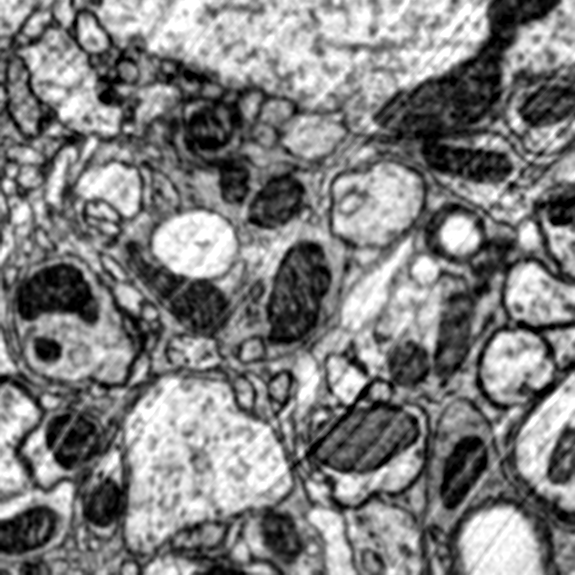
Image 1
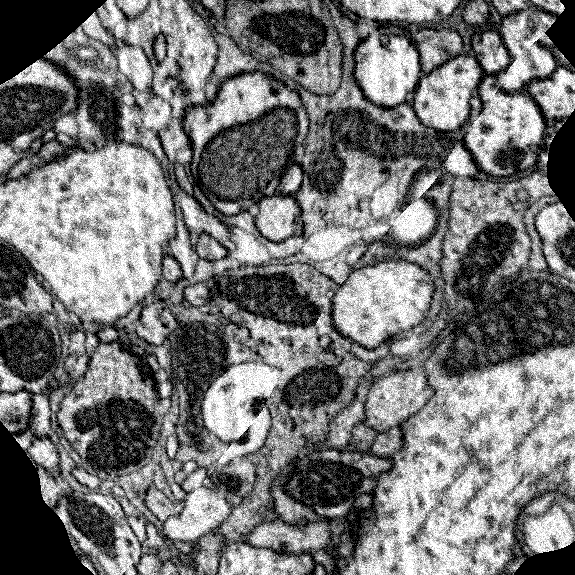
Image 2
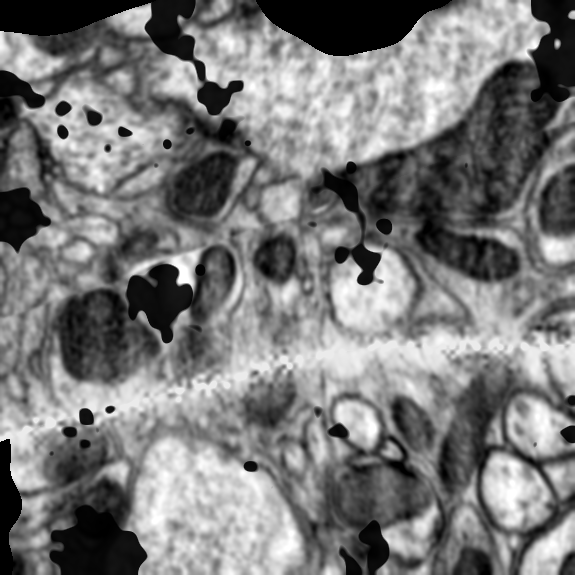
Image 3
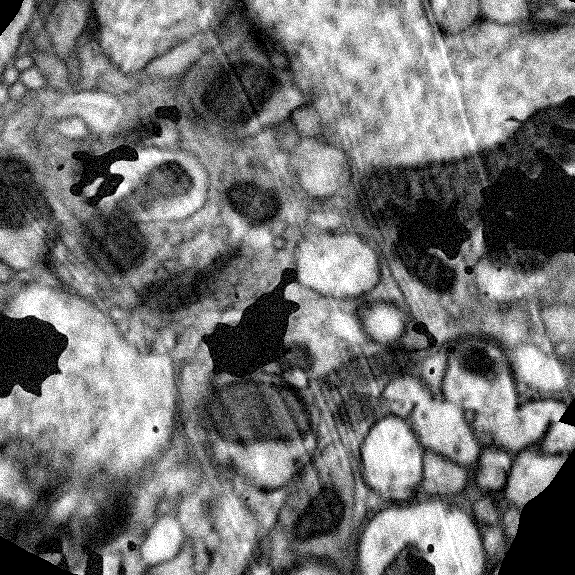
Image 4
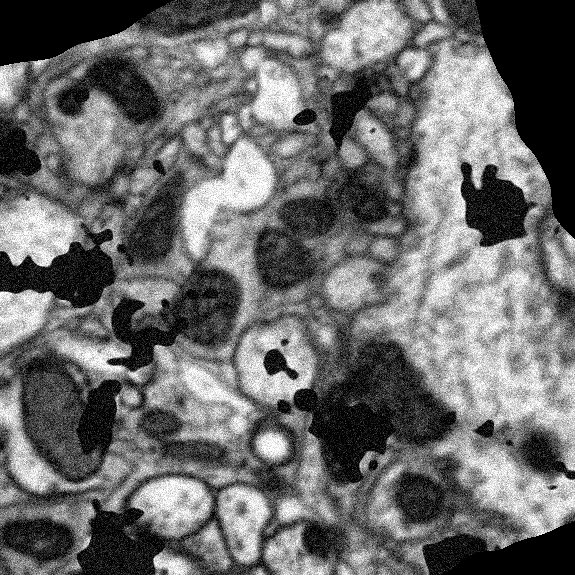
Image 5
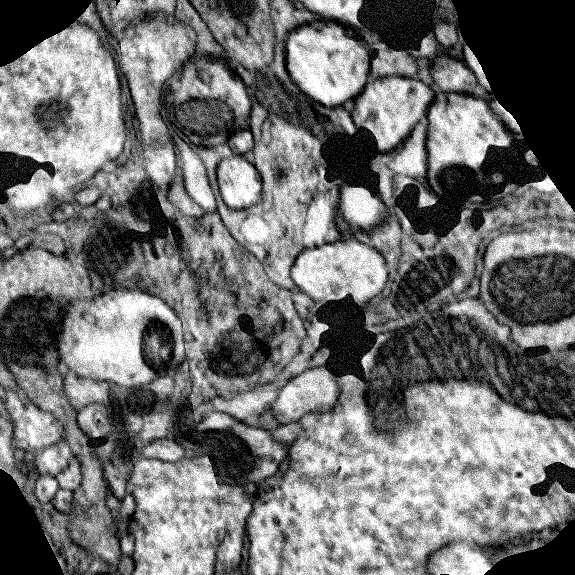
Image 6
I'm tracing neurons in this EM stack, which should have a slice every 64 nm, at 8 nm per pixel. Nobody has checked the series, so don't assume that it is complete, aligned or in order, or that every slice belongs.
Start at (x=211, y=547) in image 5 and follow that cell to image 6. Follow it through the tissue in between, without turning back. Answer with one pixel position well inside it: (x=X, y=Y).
(x=388, y=56)

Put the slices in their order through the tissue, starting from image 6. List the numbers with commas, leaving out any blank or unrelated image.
6, 3, 4, 2, 1, 5

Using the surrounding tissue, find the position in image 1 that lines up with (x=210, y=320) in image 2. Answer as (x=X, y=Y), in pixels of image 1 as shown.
(x=235, y=328)

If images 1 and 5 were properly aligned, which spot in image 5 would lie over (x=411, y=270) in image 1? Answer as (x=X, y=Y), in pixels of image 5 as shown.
(x=231, y=415)

